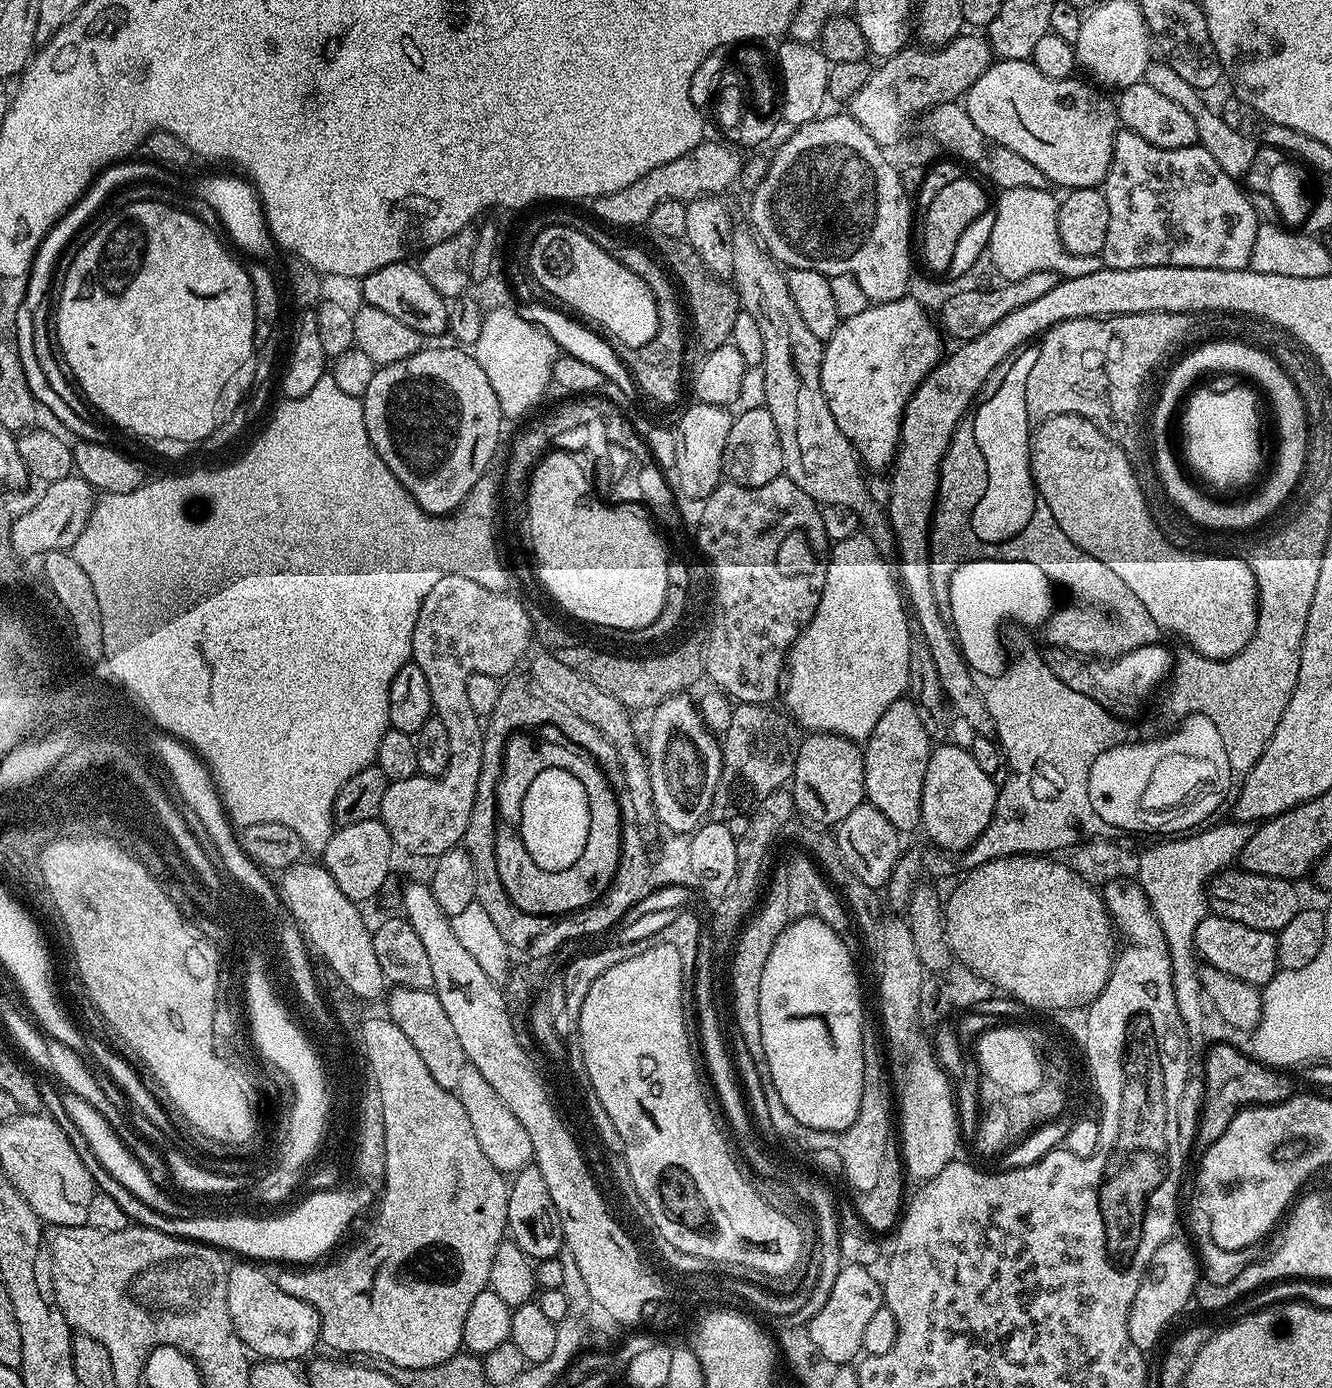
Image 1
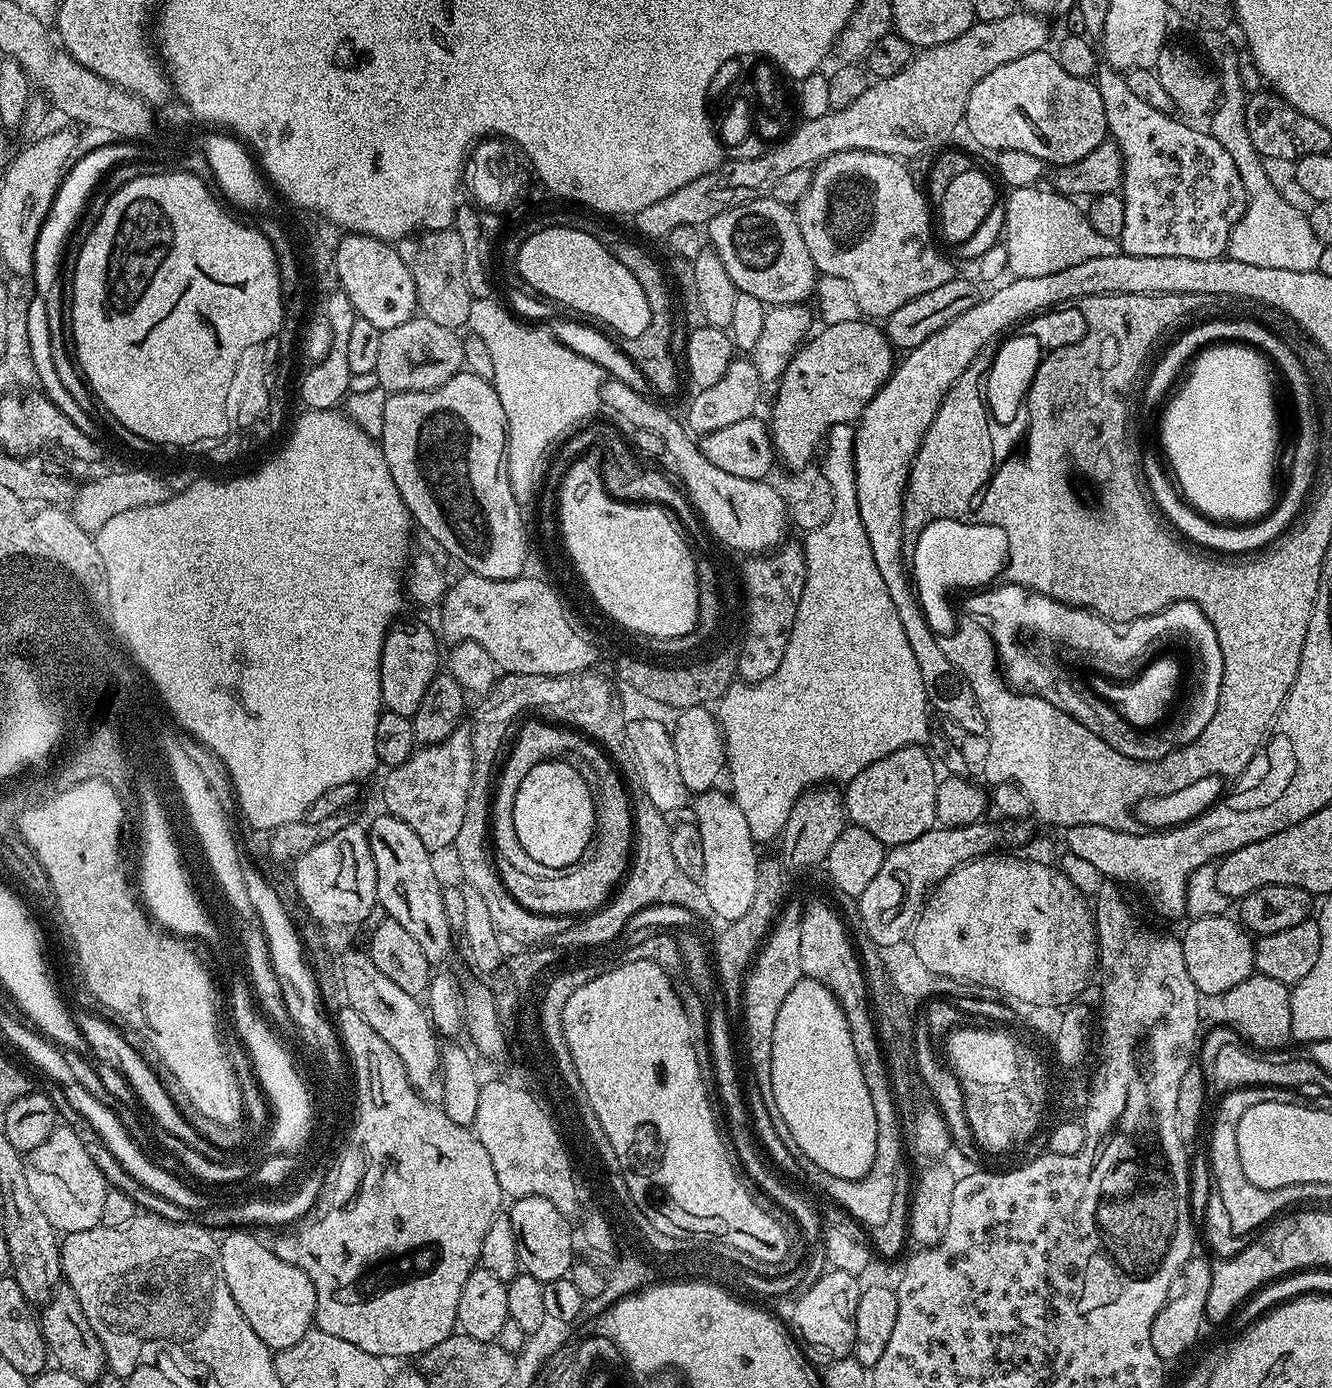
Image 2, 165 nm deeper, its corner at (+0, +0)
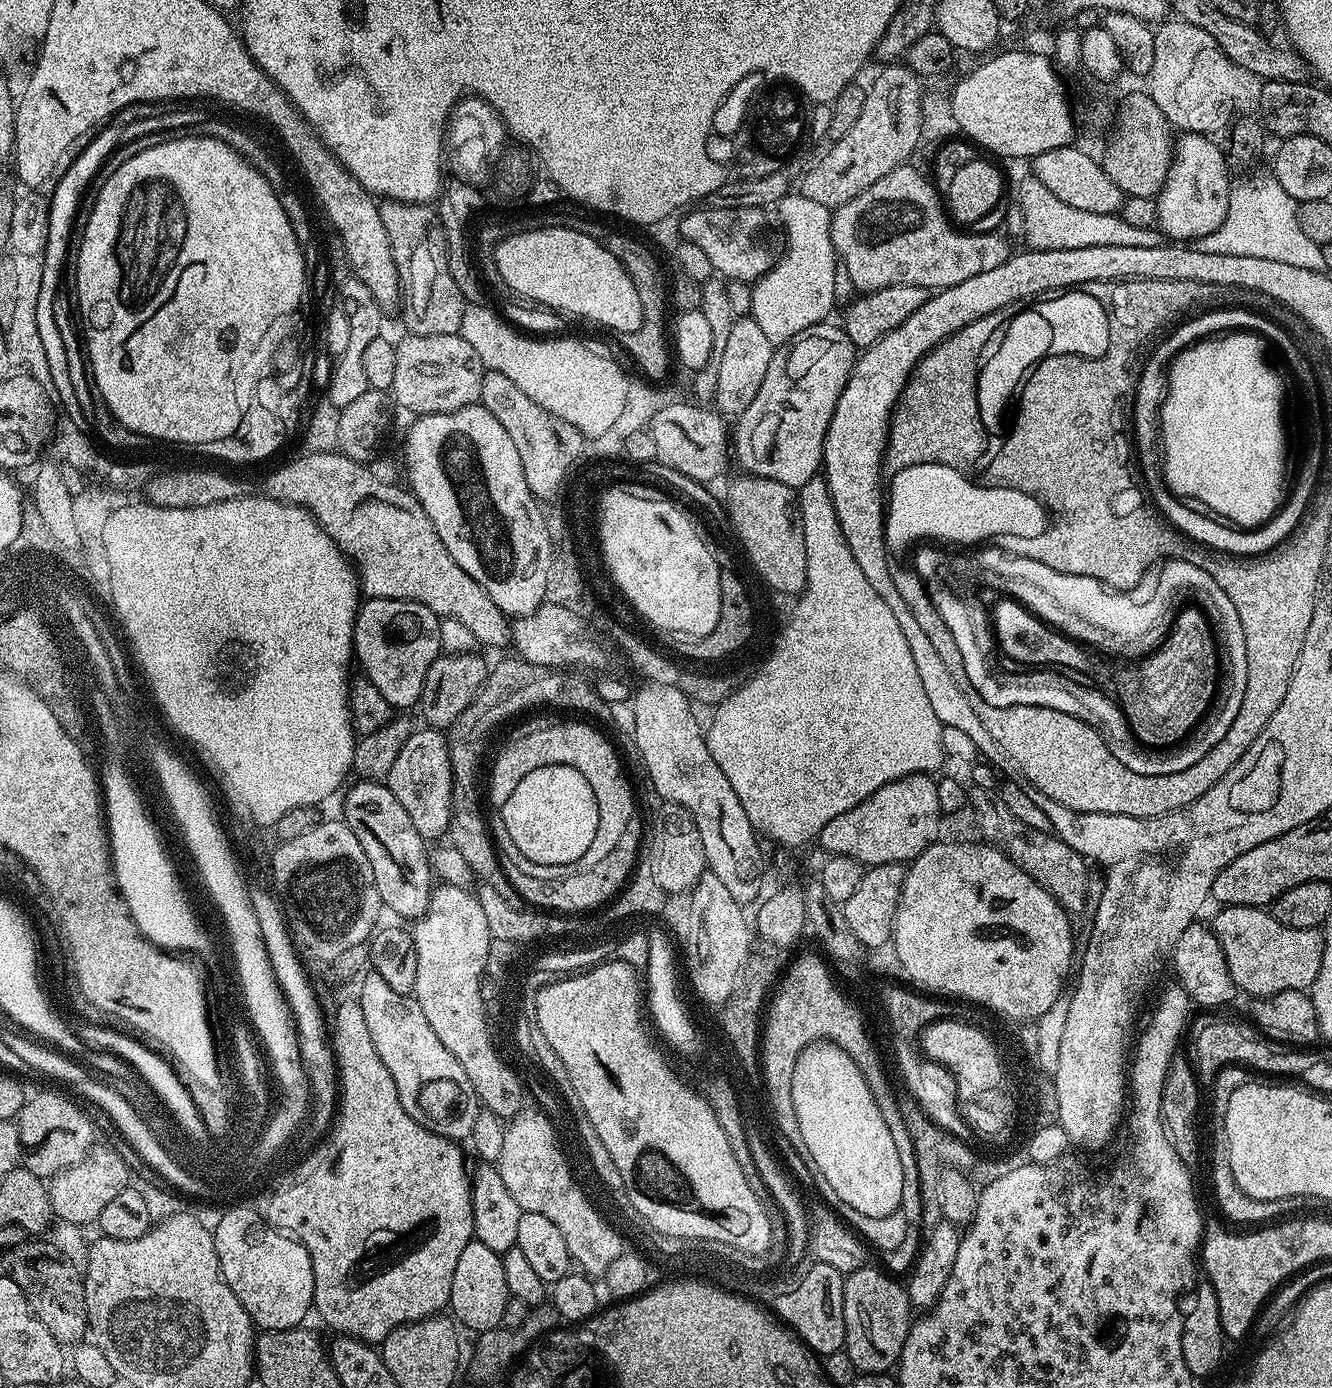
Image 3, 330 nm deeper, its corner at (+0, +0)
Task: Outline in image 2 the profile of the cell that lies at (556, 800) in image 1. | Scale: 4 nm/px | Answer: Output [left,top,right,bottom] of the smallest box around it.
[514,759,598,870]

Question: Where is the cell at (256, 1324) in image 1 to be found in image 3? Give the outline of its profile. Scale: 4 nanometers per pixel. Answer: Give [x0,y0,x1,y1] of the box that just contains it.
[214,1208,314,1332]

